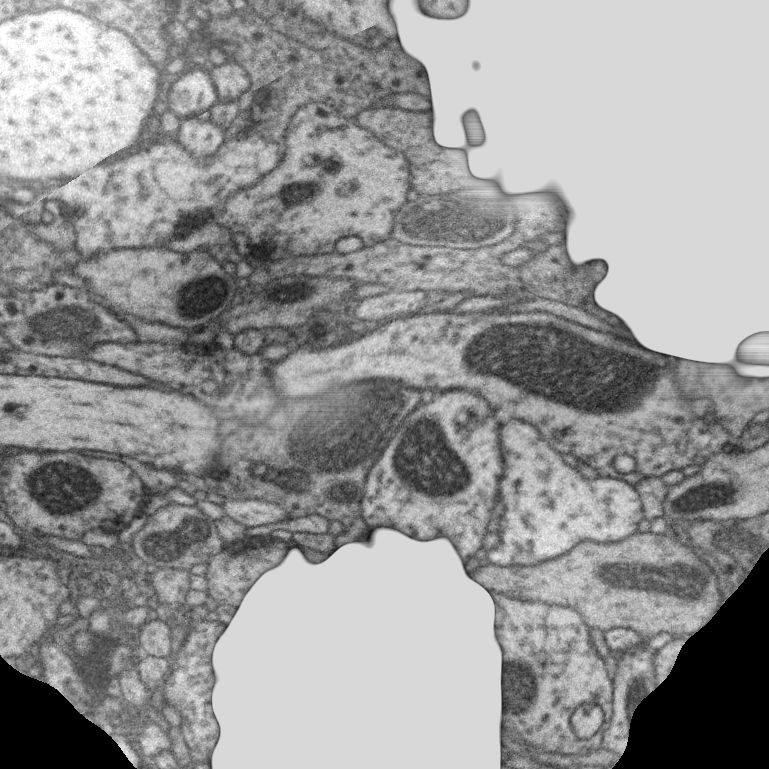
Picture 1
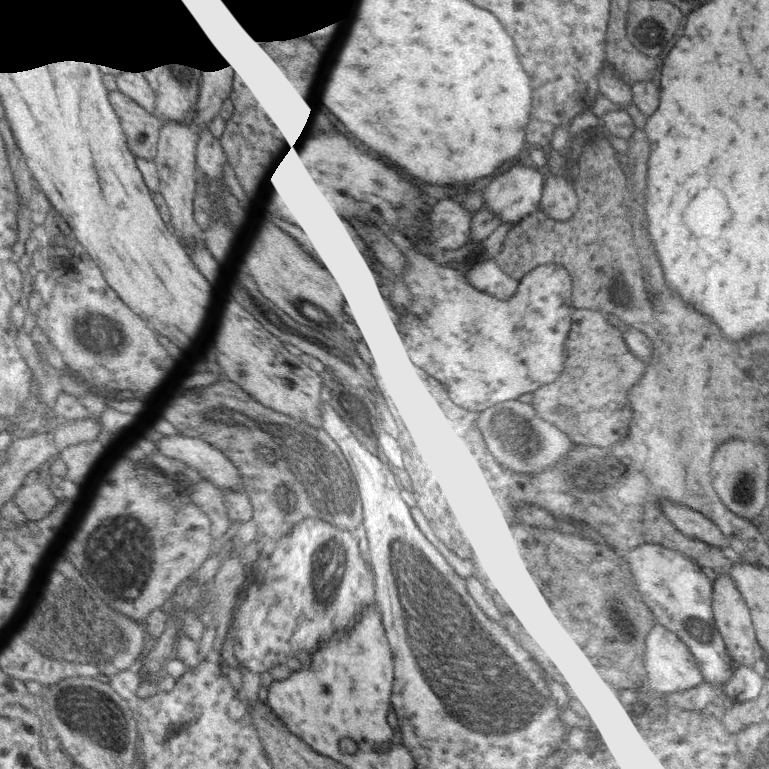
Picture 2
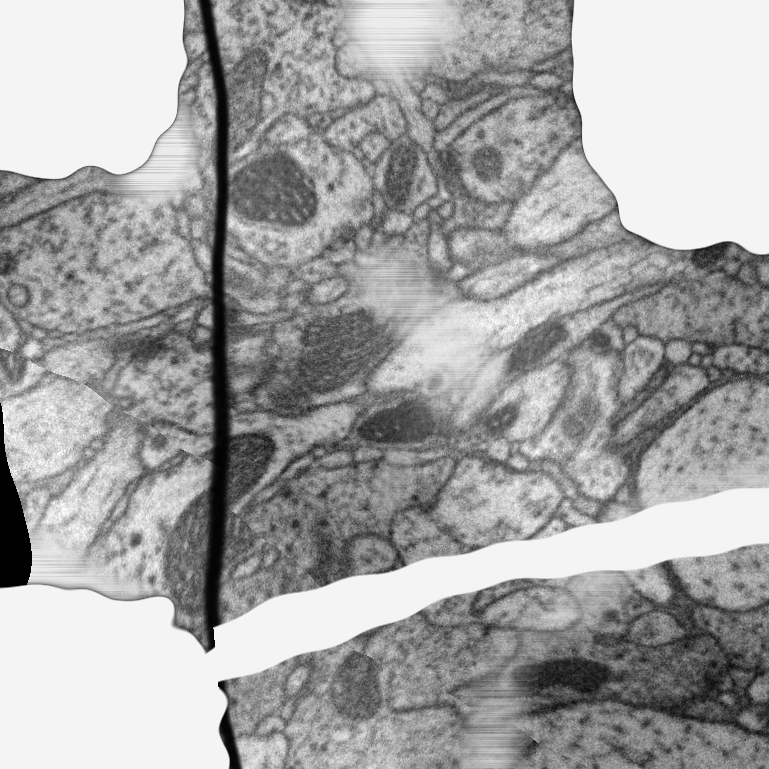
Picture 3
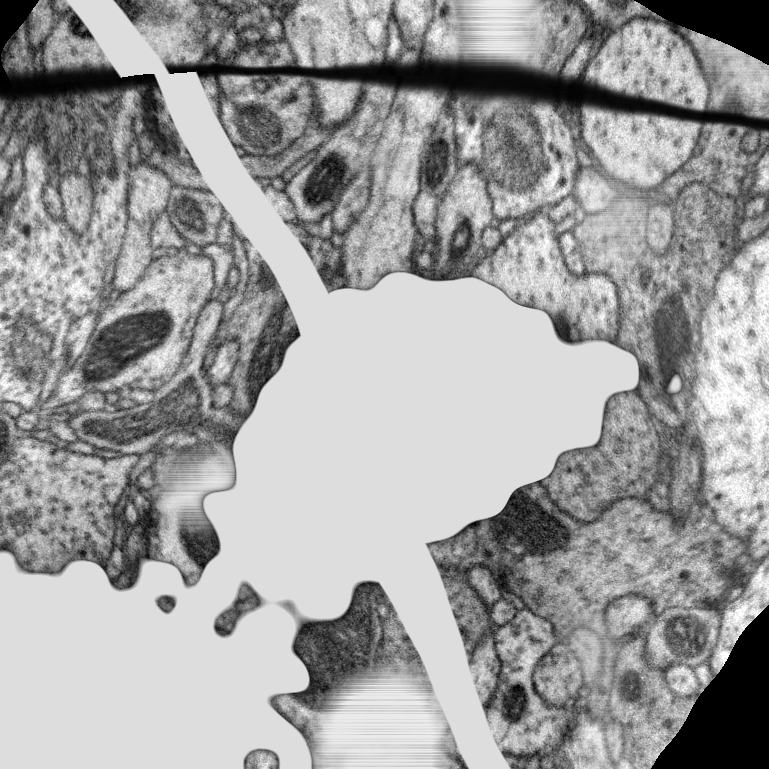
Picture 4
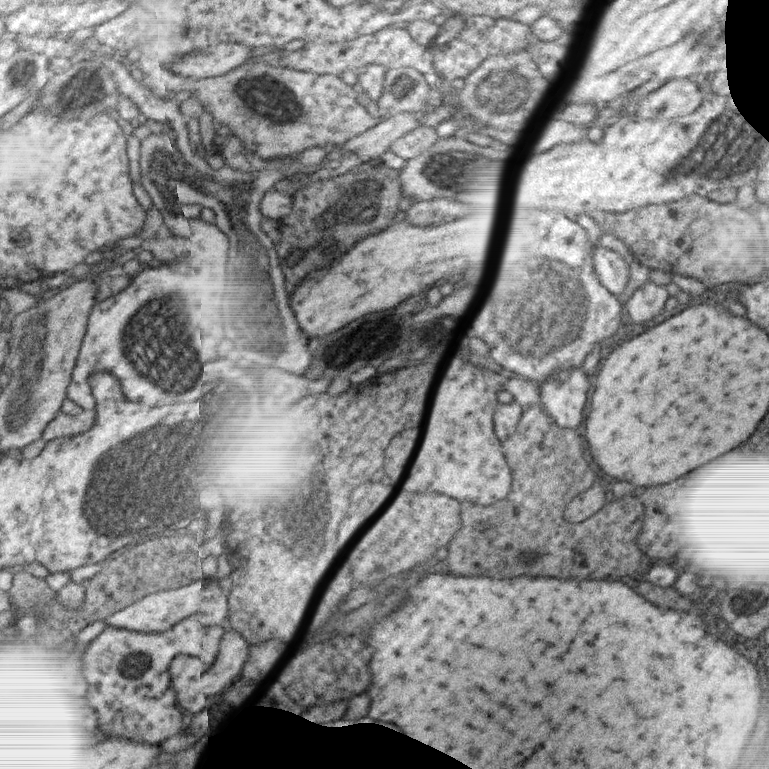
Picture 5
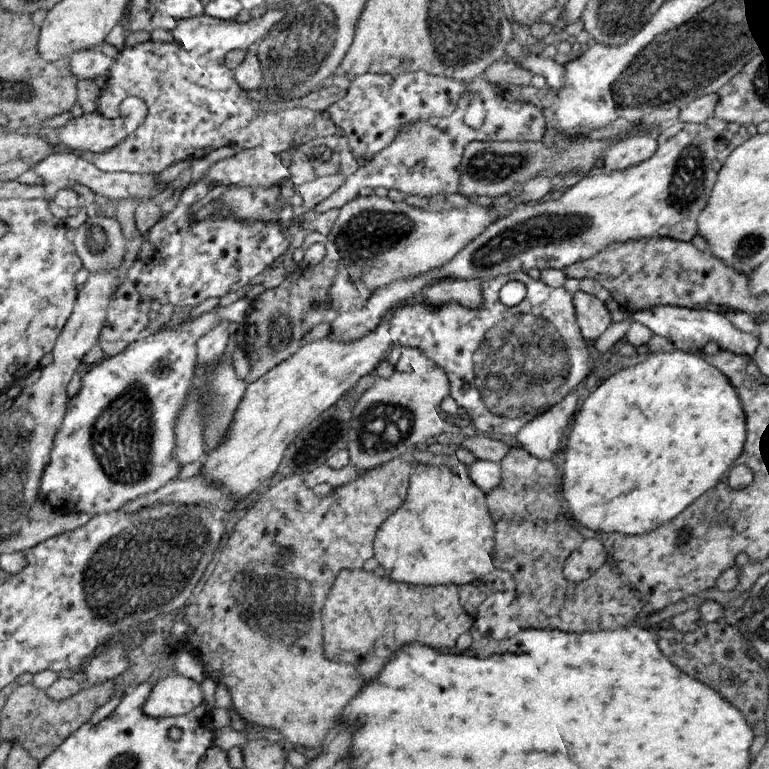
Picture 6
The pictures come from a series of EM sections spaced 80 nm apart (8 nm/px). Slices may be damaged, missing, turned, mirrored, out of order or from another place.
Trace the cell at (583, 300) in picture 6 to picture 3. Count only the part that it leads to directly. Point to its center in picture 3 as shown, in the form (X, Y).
(642, 358)

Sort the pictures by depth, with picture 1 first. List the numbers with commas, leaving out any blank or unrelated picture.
1, 2, 3, 4, 5, 6

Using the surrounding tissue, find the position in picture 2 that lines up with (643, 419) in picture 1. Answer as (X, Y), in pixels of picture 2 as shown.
(478, 735)

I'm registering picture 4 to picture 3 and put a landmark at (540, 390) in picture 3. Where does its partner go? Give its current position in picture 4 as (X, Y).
(468, 179)

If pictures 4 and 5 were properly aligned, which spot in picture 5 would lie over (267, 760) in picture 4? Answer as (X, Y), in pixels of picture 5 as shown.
(8, 500)

